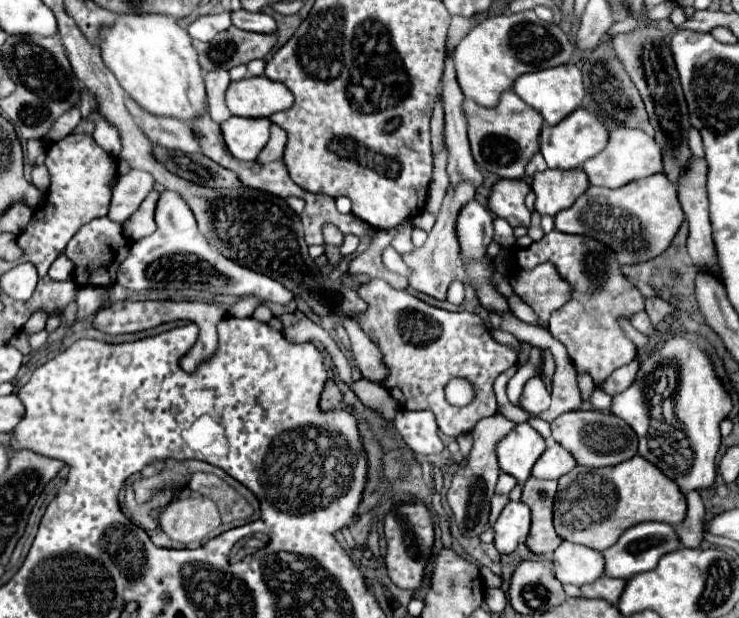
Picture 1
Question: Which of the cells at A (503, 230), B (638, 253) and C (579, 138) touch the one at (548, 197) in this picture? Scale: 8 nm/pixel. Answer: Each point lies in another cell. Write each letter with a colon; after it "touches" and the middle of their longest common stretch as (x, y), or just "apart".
A: apart
B: touches (574, 202)
C: touches (563, 168)

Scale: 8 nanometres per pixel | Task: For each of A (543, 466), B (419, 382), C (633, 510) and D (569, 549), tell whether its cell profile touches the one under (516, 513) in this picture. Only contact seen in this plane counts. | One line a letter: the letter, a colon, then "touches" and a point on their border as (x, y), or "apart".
A: apart
B: apart
C: apart
D: apart

